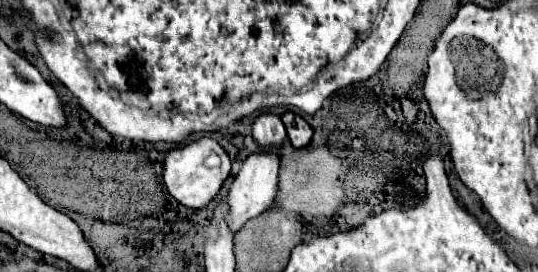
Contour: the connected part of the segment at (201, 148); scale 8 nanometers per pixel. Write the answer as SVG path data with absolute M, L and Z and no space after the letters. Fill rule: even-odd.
M202 137L202 139L186 145L186 147L178 147L178 149L172 149L168 153L166 163L164 163L162 179L164 179L164 185L168 187L170 195L178 203L182 203L188 209L204 209L210 201L216 199L216 195L222 189L222 185L228 179L228 175L230 175L230 159L228 159L226 151L214 139ZM212 153L220 157L218 165L206 165L206 159Z

